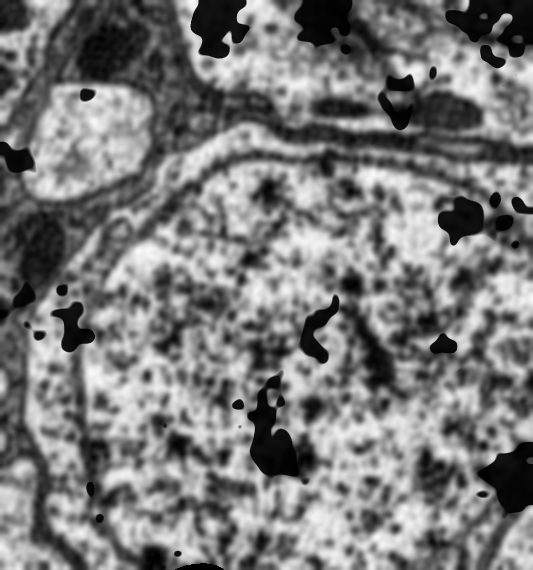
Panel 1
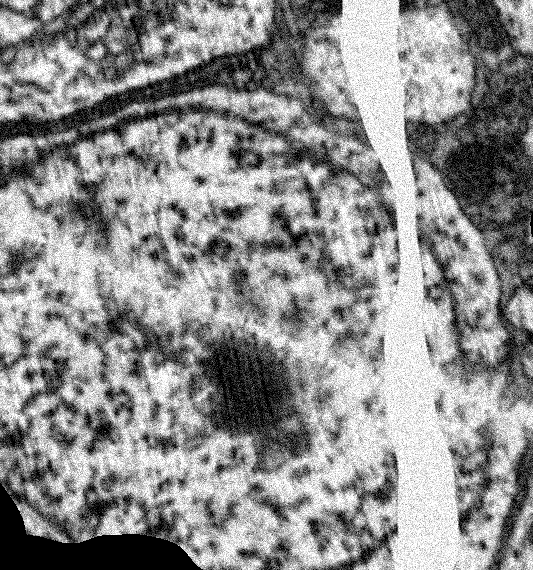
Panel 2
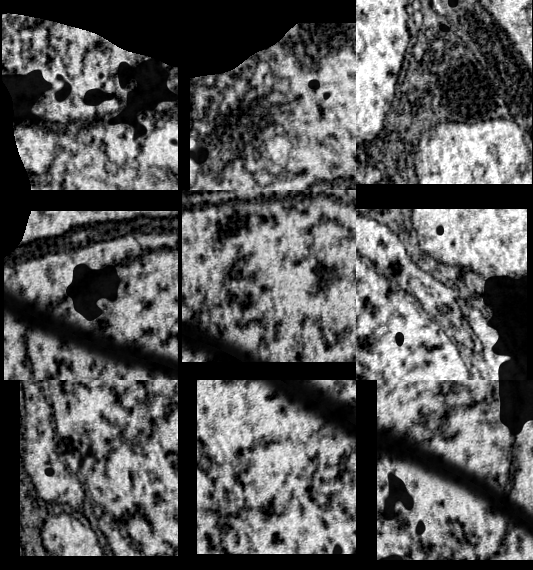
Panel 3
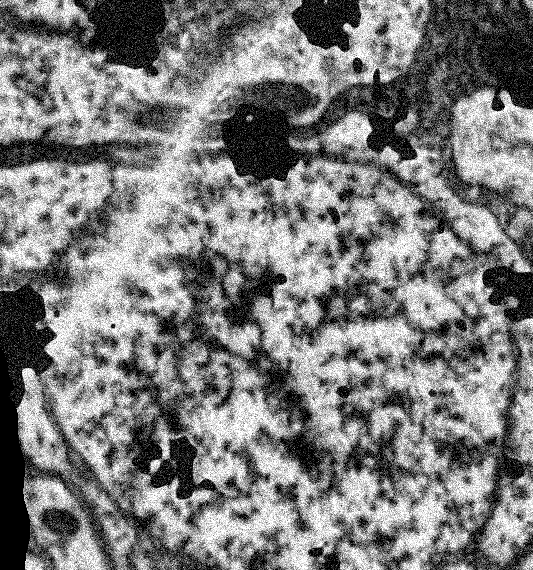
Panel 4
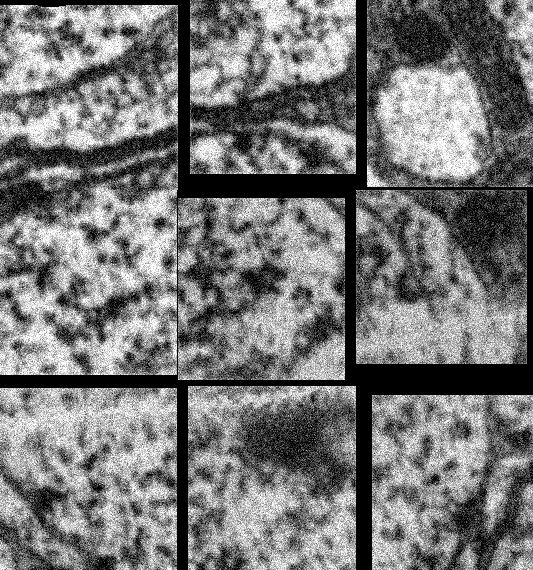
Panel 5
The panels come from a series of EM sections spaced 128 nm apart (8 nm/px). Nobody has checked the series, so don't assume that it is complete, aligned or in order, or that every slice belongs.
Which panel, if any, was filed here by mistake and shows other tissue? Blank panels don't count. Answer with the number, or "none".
none

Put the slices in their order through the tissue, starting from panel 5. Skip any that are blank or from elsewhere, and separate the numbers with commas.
5, 2, 3, 1, 4

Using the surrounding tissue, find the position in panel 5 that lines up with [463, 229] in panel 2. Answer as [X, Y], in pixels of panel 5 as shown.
[465, 285]

